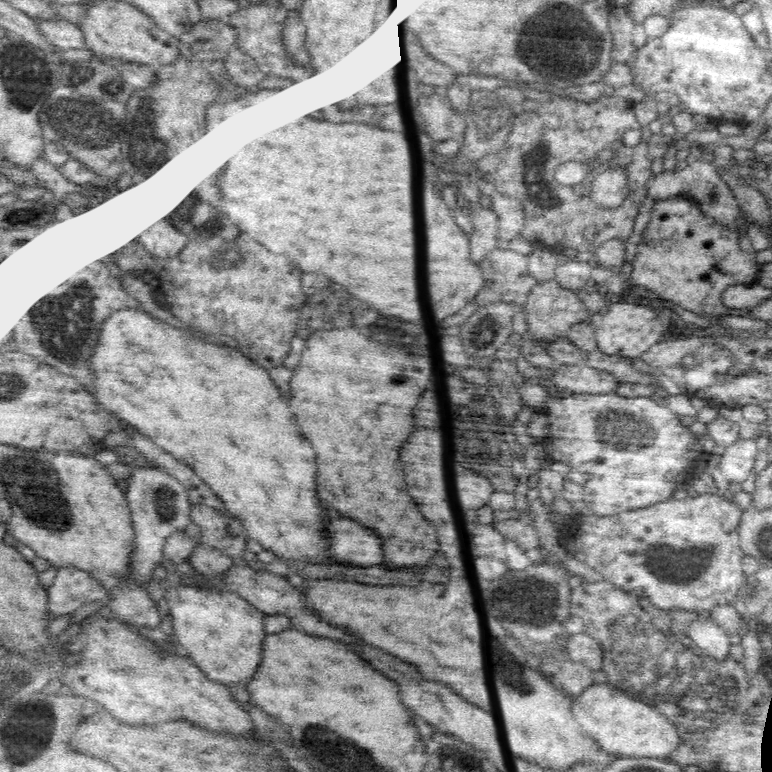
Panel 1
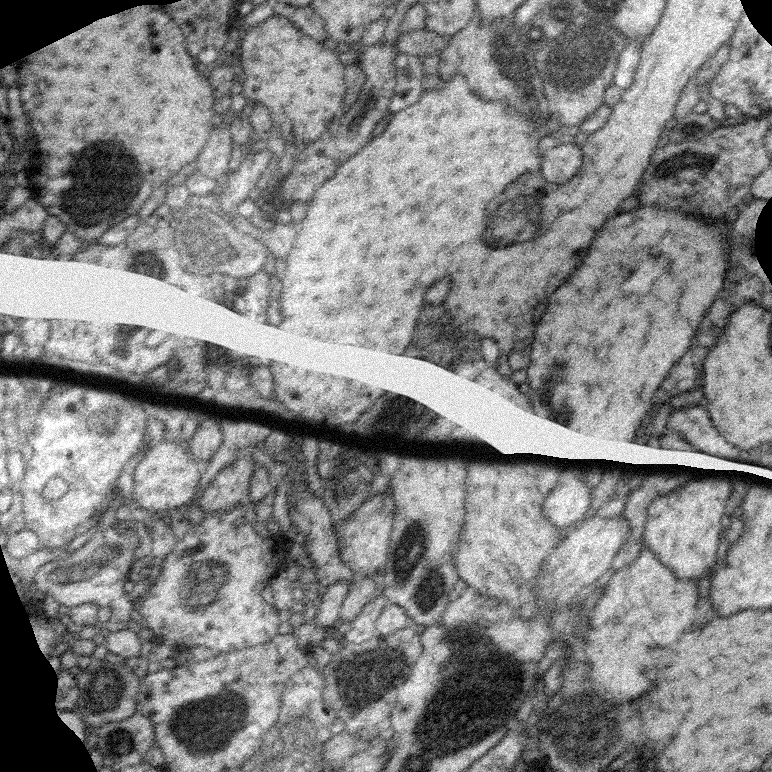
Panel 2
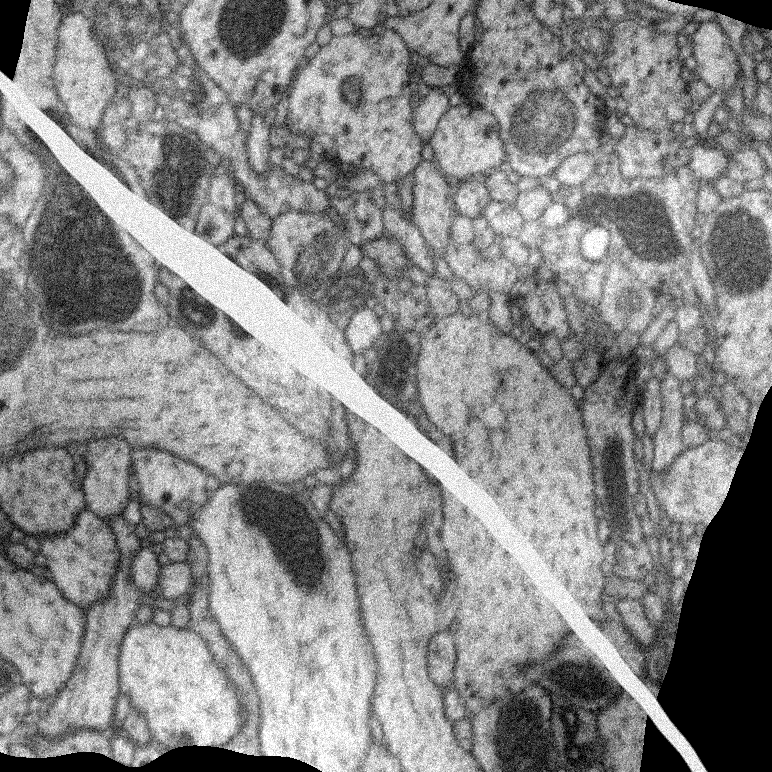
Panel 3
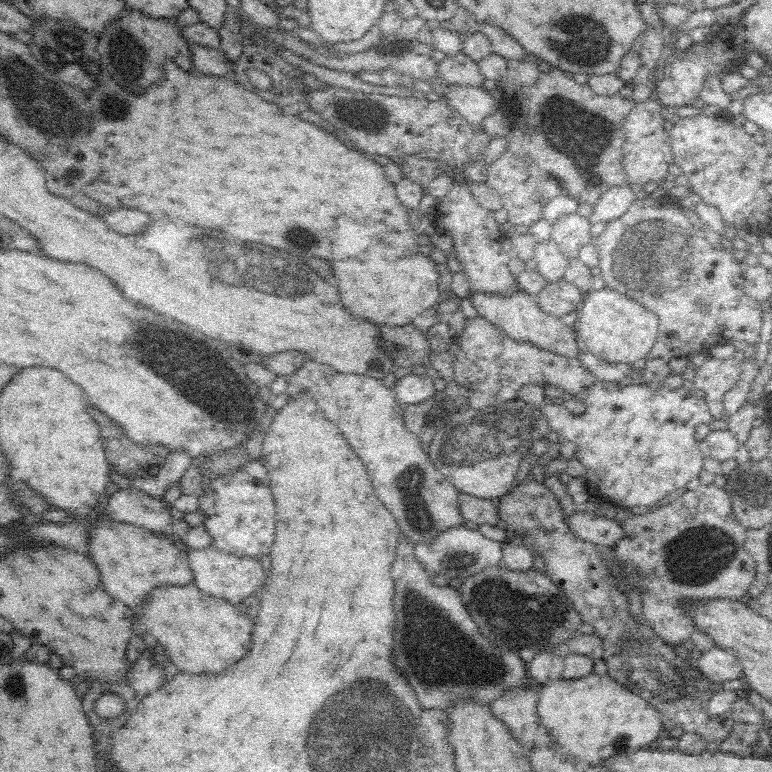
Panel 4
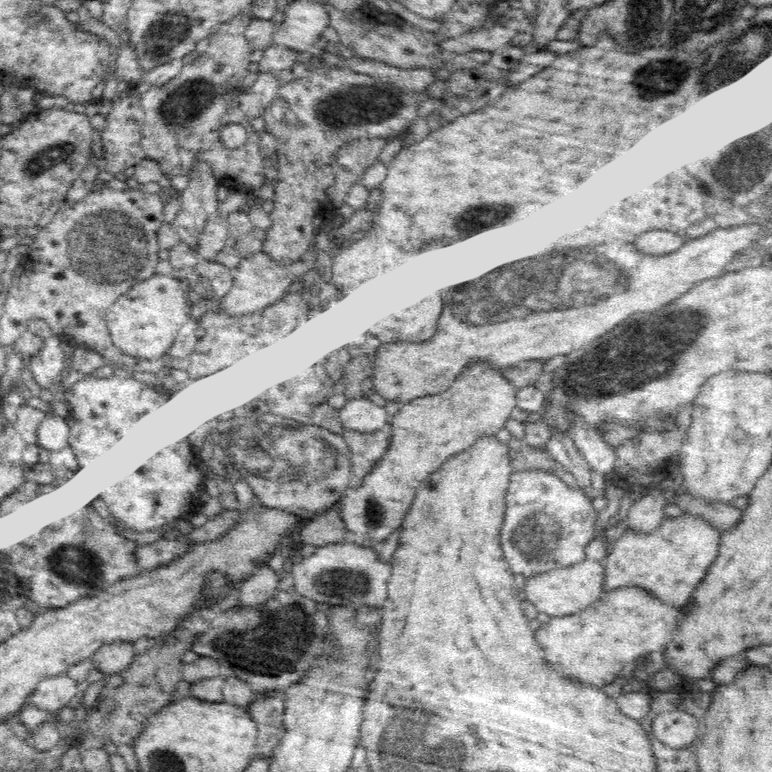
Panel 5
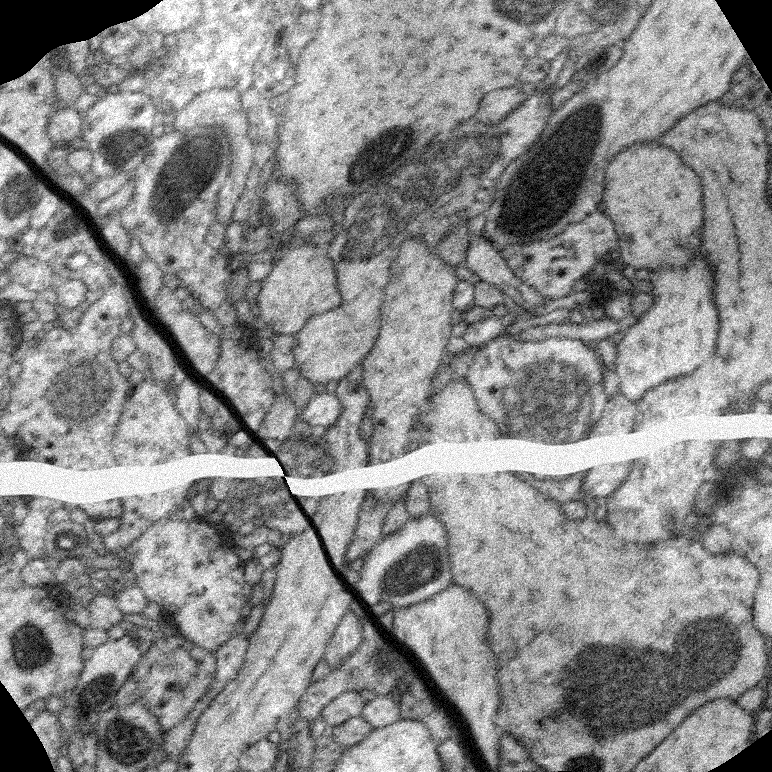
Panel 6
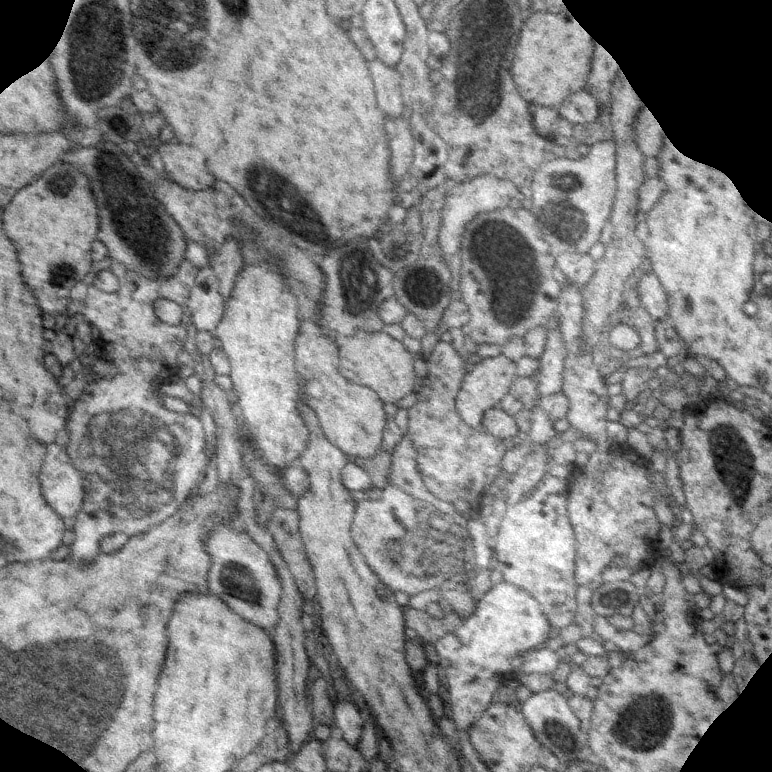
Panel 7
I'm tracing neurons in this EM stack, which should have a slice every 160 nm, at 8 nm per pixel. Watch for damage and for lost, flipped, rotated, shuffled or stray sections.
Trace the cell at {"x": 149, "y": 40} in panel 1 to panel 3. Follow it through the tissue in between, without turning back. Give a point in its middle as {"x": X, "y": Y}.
{"x": 623, "y": 726}

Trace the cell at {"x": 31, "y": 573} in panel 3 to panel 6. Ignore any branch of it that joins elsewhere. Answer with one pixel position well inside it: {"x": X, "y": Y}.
{"x": 771, "y": 328}

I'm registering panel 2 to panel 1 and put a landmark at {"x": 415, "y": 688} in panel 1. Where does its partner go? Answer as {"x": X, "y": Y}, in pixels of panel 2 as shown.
{"x": 534, "y": 690}

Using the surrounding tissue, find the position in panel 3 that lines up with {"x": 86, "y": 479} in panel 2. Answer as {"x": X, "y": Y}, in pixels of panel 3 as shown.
{"x": 519, "y": 77}

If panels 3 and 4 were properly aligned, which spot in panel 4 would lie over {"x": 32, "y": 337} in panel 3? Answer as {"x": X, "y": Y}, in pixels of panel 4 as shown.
{"x": 366, "y": 681}

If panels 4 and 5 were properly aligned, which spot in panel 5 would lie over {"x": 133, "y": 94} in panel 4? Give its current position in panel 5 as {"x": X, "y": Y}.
{"x": 628, "y": 77}

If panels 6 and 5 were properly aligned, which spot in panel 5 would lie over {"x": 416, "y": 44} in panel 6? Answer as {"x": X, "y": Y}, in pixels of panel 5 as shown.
{"x": 600, "y": 134}

